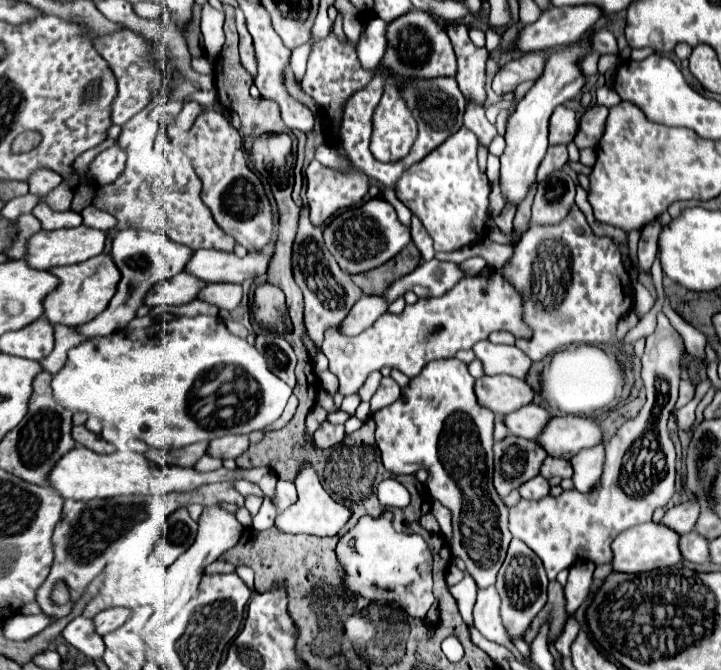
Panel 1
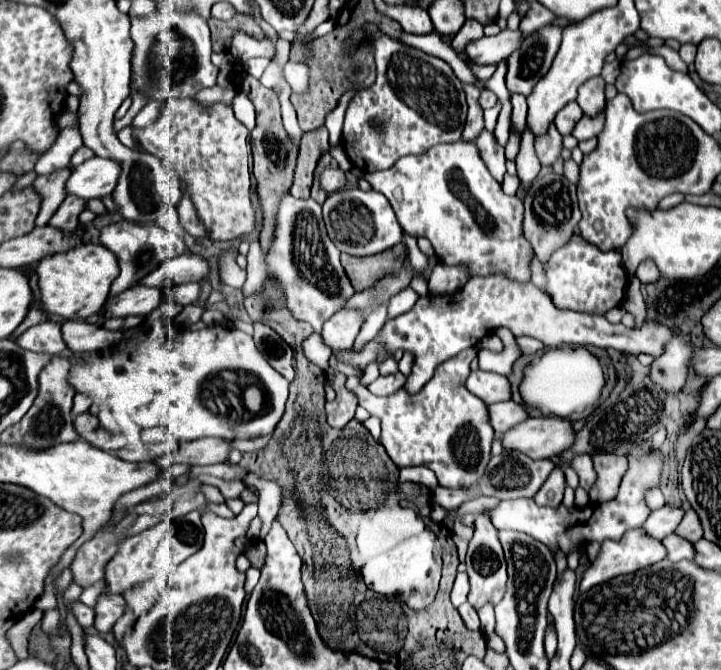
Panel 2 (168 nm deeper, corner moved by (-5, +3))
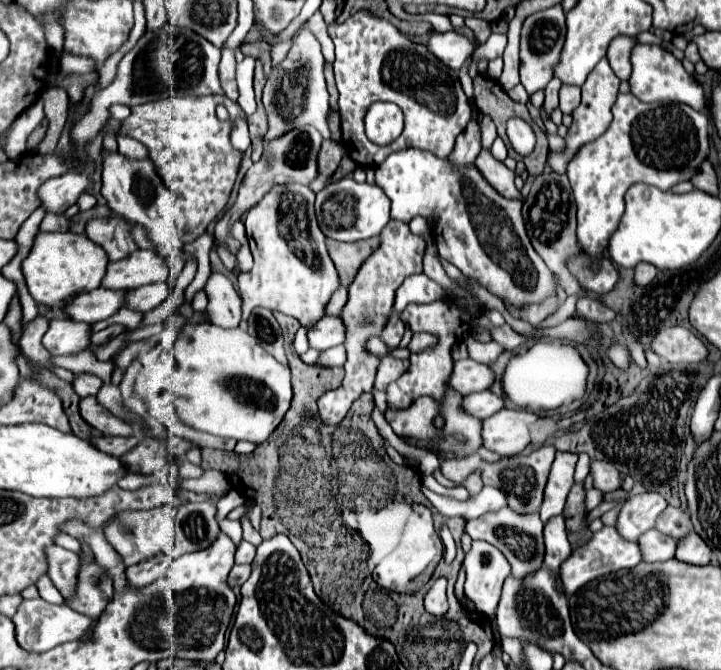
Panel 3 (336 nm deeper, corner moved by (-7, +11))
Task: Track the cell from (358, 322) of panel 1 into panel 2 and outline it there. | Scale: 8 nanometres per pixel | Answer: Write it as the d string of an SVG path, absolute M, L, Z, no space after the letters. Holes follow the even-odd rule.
M341 309L323 325L323 341L333 349L349 349L365 323L365 311L361 309Z

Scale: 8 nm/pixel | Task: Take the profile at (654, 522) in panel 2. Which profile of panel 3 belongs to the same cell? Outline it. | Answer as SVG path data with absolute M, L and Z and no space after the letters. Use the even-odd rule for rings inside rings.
M655 491L633 495L621 505L615 529L625 541L637 541L645 531L653 529L665 507L667 501Z

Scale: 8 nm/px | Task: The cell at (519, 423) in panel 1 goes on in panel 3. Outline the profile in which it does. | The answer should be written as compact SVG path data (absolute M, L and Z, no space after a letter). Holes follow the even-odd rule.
M479 391L479 393L465 395L461 405L463 405L465 413L469 413L477 419L485 419L485 417L491 417L493 413L497 413L499 409L503 409L503 399L491 391Z

